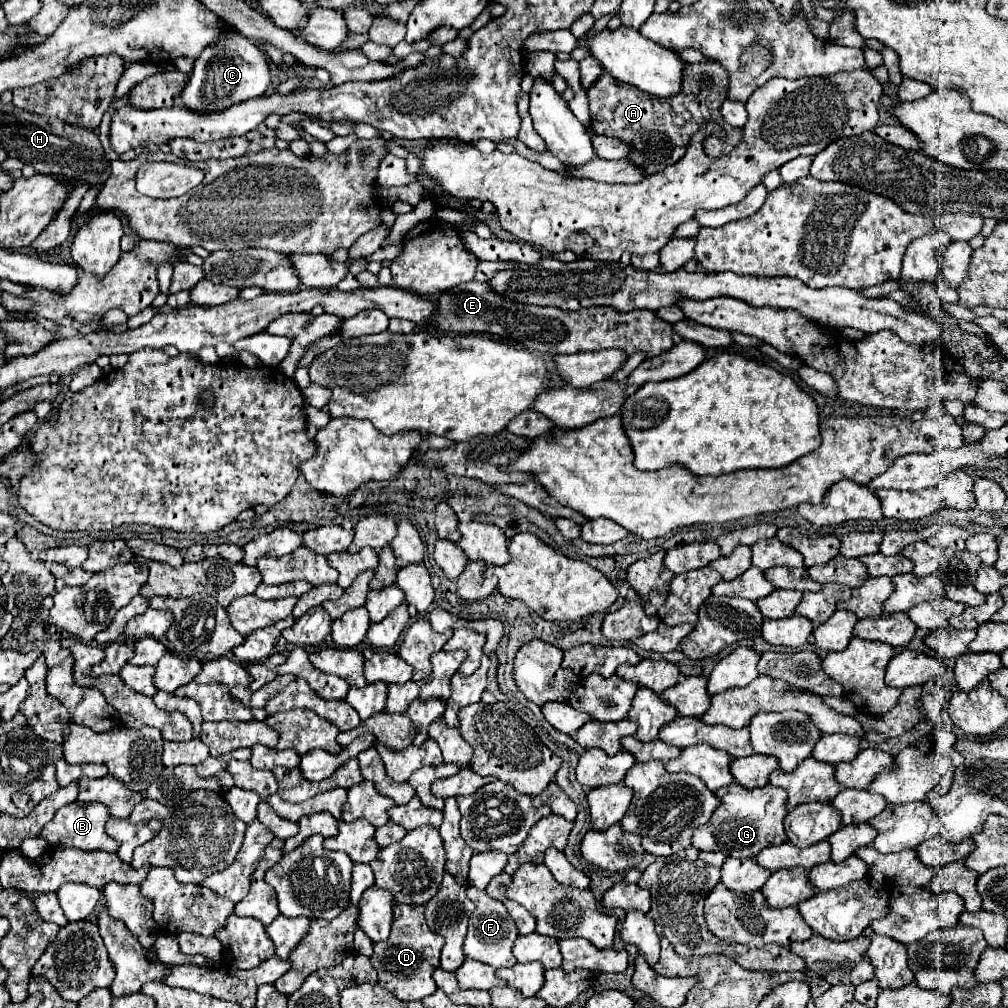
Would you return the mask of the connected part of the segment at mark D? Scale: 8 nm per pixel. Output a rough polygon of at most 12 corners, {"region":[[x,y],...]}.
{"region":[[396,903],[372,965],[400,1001],[436,991],[444,937],[424,905]]}

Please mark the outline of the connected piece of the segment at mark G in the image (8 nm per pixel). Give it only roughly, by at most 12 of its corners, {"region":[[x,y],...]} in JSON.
{"region":[[716,791],[692,845],[756,857],[786,841],[786,791]]}

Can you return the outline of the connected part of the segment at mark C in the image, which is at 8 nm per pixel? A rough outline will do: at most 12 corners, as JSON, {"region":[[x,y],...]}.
{"region":[[234,31],[206,47],[180,99],[218,113],[264,95],[264,53]]}

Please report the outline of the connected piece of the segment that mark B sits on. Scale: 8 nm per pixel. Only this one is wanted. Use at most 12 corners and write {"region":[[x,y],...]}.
{"region":[[78,801],[42,827],[54,849],[118,851],[106,805]]}

